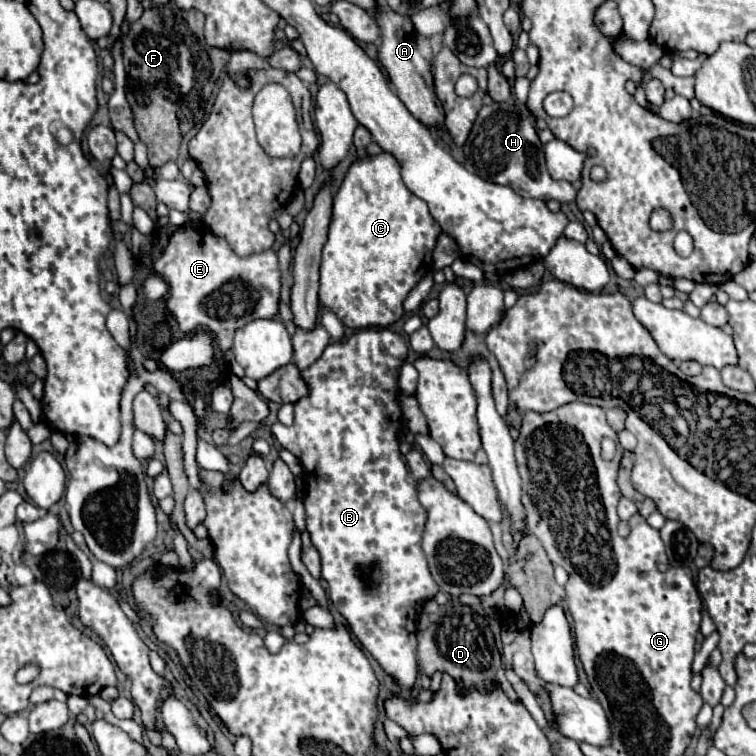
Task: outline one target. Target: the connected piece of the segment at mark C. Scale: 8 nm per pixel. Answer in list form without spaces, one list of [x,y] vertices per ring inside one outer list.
[[[383,152],[379,156],[367,156],[365,160],[357,160],[355,164],[351,164],[345,180],[341,182],[337,194],[335,194],[335,200],[333,200],[333,220],[329,224],[329,238],[327,238],[327,244],[323,248],[323,256],[321,256],[321,288],[319,288],[319,302],[323,308],[331,310],[341,322],[343,326],[347,328],[353,328],[353,330],[363,330],[363,328],[387,328],[391,324],[395,324],[397,320],[403,318],[403,300],[407,298],[407,294],[417,286],[417,282],[427,274],[431,272],[431,254],[433,254],[433,248],[435,248],[435,242],[437,242],[437,236],[441,234],[441,228],[439,224],[433,220],[433,216],[429,214],[429,208],[427,204],[411,194],[407,190],[407,186],[403,184],[401,180],[401,170],[399,170],[399,164],[397,160]]]

